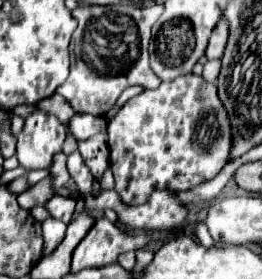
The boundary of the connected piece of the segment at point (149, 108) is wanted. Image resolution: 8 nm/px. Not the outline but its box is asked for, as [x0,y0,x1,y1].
[108,75,230,205]

